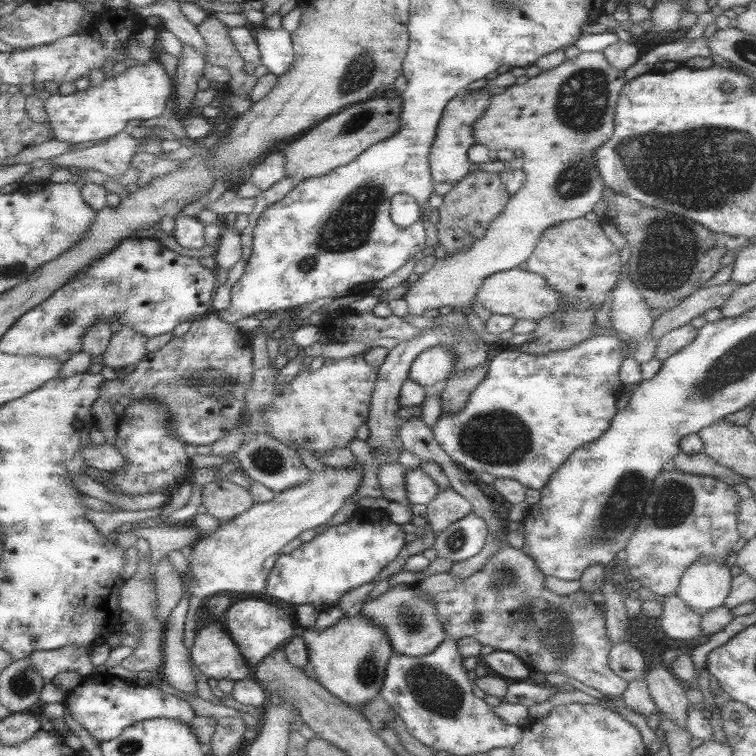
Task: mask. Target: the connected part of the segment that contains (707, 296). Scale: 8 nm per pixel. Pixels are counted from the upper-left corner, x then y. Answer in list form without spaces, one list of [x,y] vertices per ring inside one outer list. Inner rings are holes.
[[[726,282],[706,289],[696,289],[674,308],[664,311],[656,318],[653,322],[653,330],[649,332],[649,335],[654,337],[654,340],[658,340],[667,332],[690,323],[691,320],[703,315],[710,308],[719,309],[738,285],[740,284]]]

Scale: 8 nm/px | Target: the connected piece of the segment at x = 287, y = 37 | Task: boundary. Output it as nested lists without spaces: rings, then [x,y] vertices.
[[[253,27],[253,35],[259,48],[261,65],[266,66],[268,72],[280,76],[290,69],[295,55],[291,32],[283,28]]]

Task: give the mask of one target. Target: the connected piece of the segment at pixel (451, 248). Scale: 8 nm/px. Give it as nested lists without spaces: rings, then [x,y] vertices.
[[[476,169],[468,173],[443,196],[443,203],[438,208],[440,218],[436,228],[439,245],[446,254],[454,254],[480,240],[486,234],[490,221],[503,211],[510,197],[497,172]]]

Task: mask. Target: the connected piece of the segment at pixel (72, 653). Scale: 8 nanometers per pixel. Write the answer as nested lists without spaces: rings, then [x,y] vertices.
[[[66,646],[52,651],[36,649],[27,656],[27,659],[42,680],[50,683],[61,672],[77,672],[84,677],[92,674],[95,667],[89,659],[89,653],[89,649]]]

